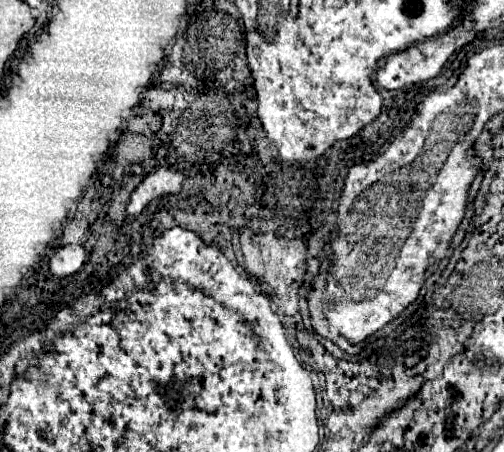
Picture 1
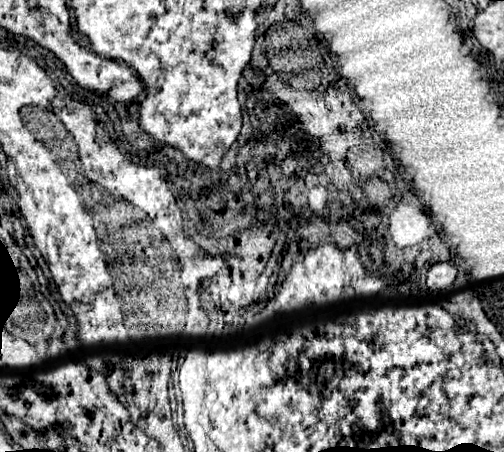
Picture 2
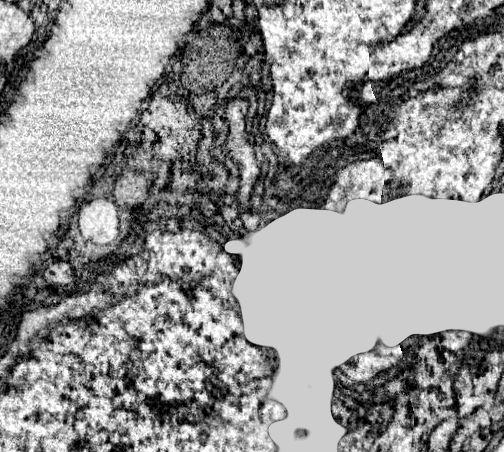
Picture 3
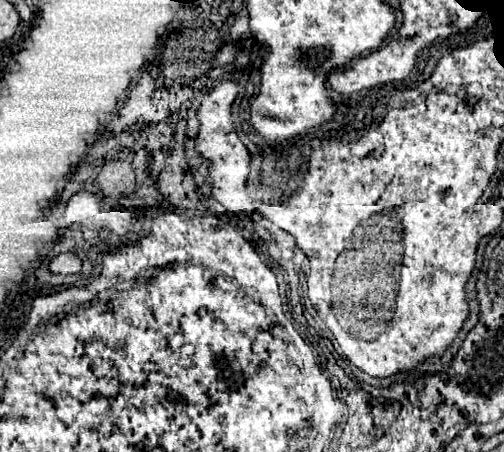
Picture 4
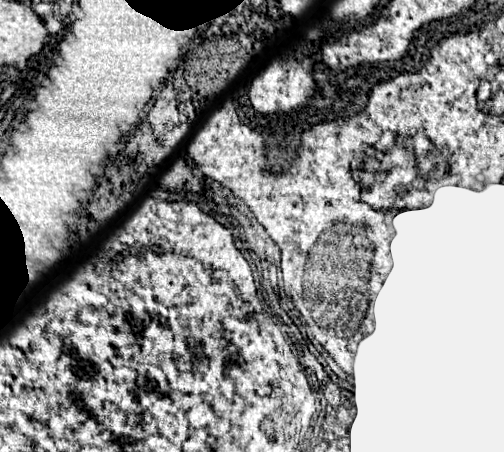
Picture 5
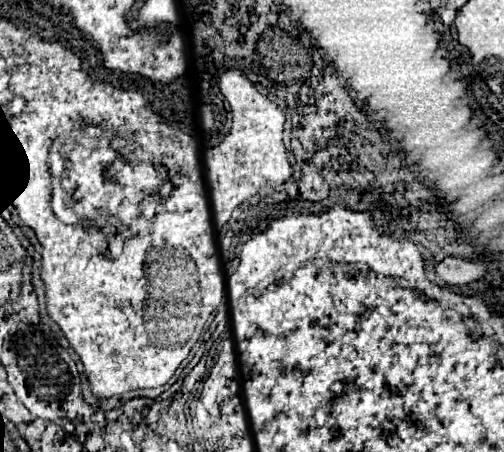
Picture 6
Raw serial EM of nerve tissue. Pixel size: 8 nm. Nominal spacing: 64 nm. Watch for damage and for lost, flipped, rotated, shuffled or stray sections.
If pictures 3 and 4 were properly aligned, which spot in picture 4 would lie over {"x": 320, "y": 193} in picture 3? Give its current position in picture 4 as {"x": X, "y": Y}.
{"x": 304, "y": 183}

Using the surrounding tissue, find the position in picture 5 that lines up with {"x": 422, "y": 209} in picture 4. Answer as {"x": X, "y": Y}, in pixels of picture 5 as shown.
{"x": 399, "y": 201}

